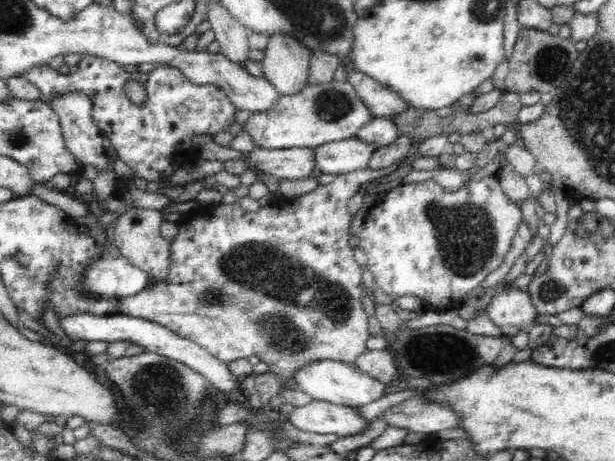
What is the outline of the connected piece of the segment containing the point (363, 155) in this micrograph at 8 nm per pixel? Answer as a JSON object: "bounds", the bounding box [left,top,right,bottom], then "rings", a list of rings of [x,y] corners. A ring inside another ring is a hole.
{"bounds":[314,137,376,175],"rings":[[[353,137],[314,148],[314,159],[316,168],[323,173],[342,175],[368,168],[370,156],[376,150],[373,144]]]}

